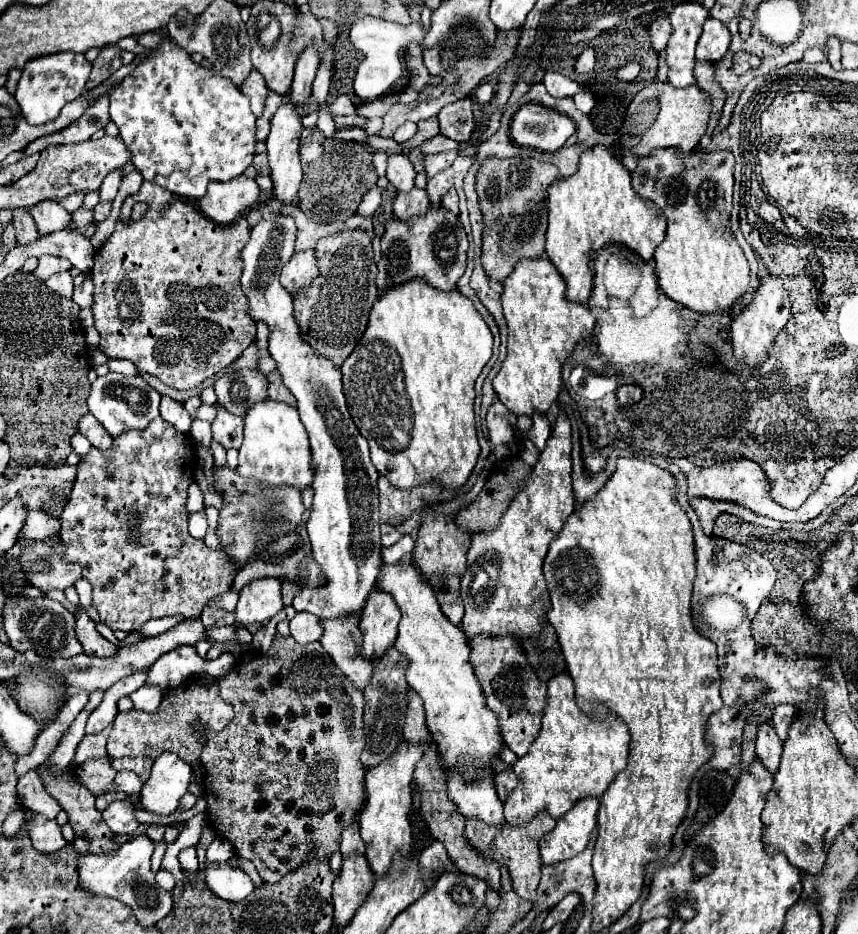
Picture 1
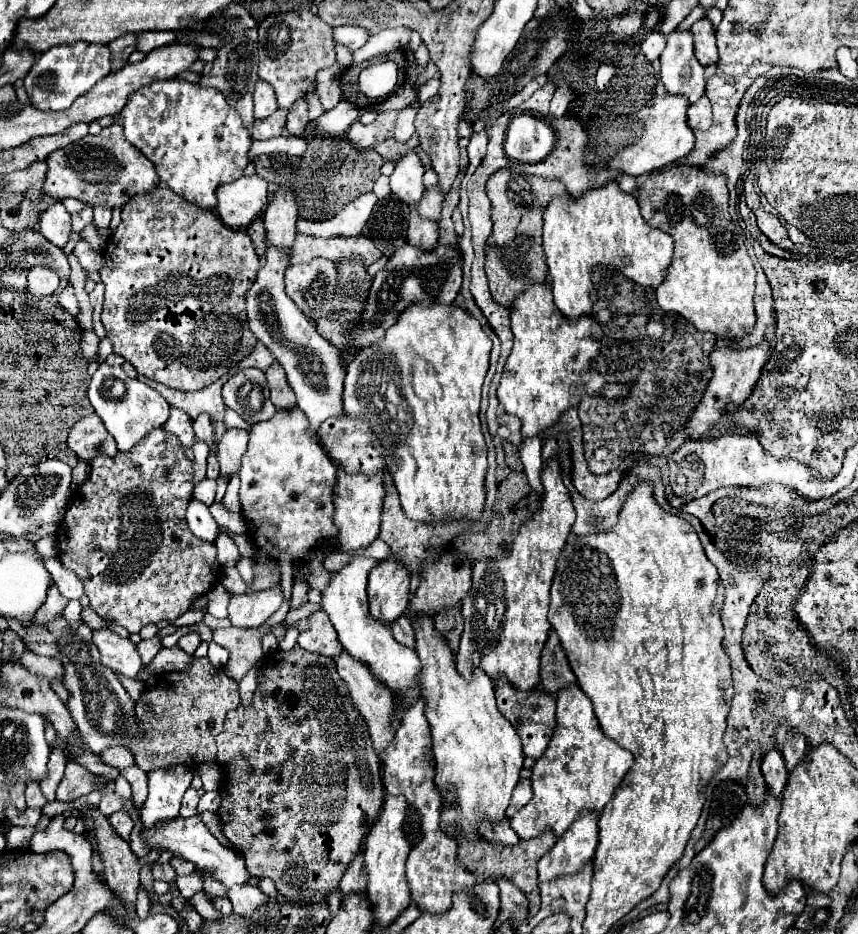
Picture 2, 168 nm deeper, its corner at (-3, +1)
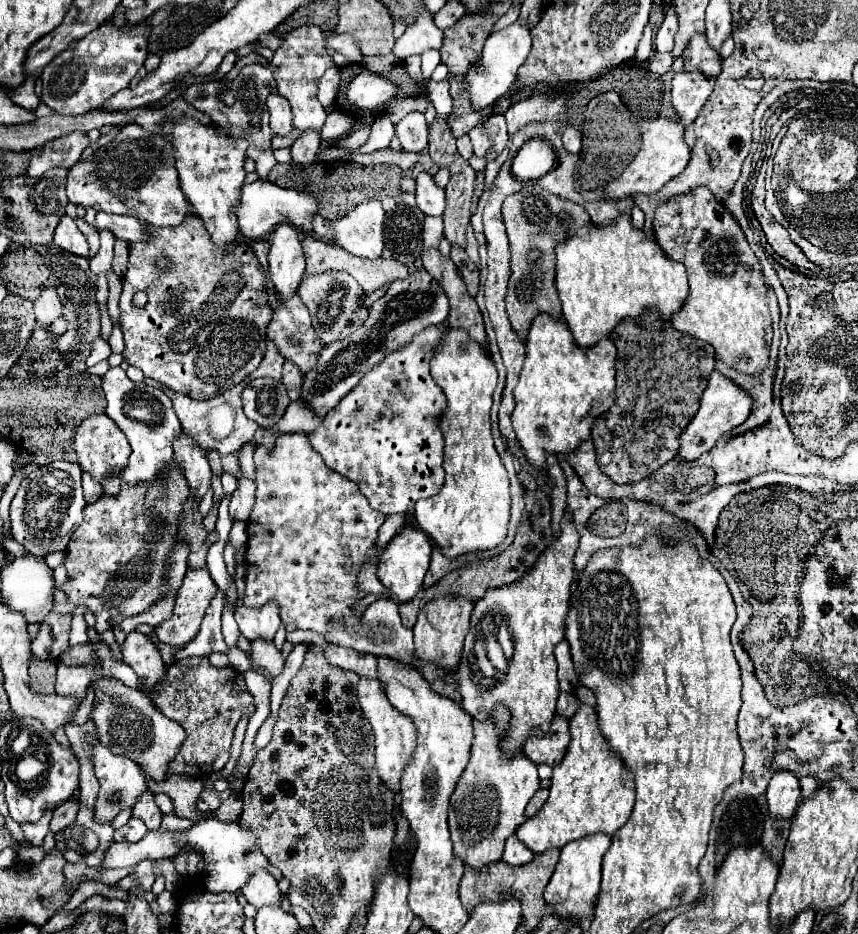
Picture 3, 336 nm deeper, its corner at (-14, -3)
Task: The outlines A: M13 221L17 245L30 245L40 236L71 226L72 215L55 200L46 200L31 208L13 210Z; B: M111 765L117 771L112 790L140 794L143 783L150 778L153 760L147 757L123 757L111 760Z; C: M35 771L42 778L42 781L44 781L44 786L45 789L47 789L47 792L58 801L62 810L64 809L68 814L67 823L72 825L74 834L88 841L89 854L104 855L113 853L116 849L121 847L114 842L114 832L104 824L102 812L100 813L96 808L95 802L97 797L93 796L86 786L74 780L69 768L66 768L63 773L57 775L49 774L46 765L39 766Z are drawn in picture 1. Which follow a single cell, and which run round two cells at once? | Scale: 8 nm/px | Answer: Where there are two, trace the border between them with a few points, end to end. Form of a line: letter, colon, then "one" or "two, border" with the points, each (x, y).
A: two, border (29, 208), (28, 210), (35, 227), (41, 235)
B: two, border (117, 772), (122, 769), (131, 770), (142, 783)
C: one

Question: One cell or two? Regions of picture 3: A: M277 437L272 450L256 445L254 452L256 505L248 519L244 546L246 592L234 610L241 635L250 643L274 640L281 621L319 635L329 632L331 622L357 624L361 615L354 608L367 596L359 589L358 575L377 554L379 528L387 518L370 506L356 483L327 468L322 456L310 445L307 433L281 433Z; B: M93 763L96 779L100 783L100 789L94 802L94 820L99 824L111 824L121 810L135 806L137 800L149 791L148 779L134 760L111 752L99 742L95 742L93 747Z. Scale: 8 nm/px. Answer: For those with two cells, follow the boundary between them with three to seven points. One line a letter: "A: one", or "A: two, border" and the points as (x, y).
A: two, border (240, 604), (253, 608), (259, 607), (268, 601), (273, 601), (278, 607), (281, 620)
B: one

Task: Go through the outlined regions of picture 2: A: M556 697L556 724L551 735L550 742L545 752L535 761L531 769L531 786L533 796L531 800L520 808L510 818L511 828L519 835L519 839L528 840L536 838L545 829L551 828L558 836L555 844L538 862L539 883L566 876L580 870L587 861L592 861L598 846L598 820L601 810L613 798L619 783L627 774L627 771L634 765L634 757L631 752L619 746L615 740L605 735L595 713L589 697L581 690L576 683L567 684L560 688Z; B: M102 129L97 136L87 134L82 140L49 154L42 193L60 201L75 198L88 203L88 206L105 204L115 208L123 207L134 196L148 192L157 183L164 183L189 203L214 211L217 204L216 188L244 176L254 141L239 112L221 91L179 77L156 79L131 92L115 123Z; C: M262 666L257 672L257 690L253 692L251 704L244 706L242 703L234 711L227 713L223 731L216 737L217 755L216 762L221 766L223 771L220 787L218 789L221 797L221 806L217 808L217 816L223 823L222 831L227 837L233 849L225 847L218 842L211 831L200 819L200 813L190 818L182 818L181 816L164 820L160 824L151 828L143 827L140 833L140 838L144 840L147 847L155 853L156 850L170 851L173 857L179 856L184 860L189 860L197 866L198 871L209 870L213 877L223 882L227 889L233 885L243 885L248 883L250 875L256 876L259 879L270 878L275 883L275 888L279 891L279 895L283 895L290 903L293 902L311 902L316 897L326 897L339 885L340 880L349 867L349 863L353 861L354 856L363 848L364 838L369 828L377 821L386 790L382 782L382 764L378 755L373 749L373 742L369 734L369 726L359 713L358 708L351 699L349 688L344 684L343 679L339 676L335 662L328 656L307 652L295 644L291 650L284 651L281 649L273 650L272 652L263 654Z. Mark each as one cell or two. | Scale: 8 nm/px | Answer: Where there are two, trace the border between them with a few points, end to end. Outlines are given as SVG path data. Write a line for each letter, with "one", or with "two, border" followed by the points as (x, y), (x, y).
A: two, border (599, 813), (590, 809), (583, 810), (558, 837)
B: two, border (117, 120), (122, 126), (124, 137), (154, 166), (155, 174), (160, 182)
C: two, border (233, 849), (242, 857), (246, 870), (250, 874)

